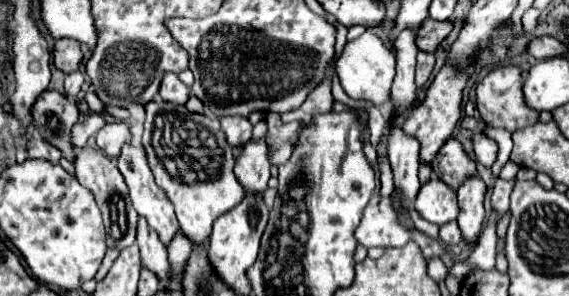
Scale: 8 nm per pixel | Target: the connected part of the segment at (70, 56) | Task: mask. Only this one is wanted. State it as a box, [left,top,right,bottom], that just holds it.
[53,38,83,74]

